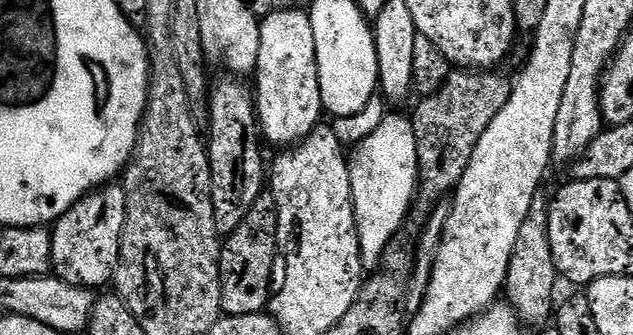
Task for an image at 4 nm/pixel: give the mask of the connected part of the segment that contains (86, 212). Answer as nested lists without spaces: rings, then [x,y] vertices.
[[[109,184],[98,188],[92,194],[78,200],[62,218],[52,223],[51,270],[58,278],[62,278],[68,286],[75,286],[90,292],[96,291],[96,286],[105,286],[114,281],[119,264],[121,237],[125,223],[125,187],[121,184]]]

